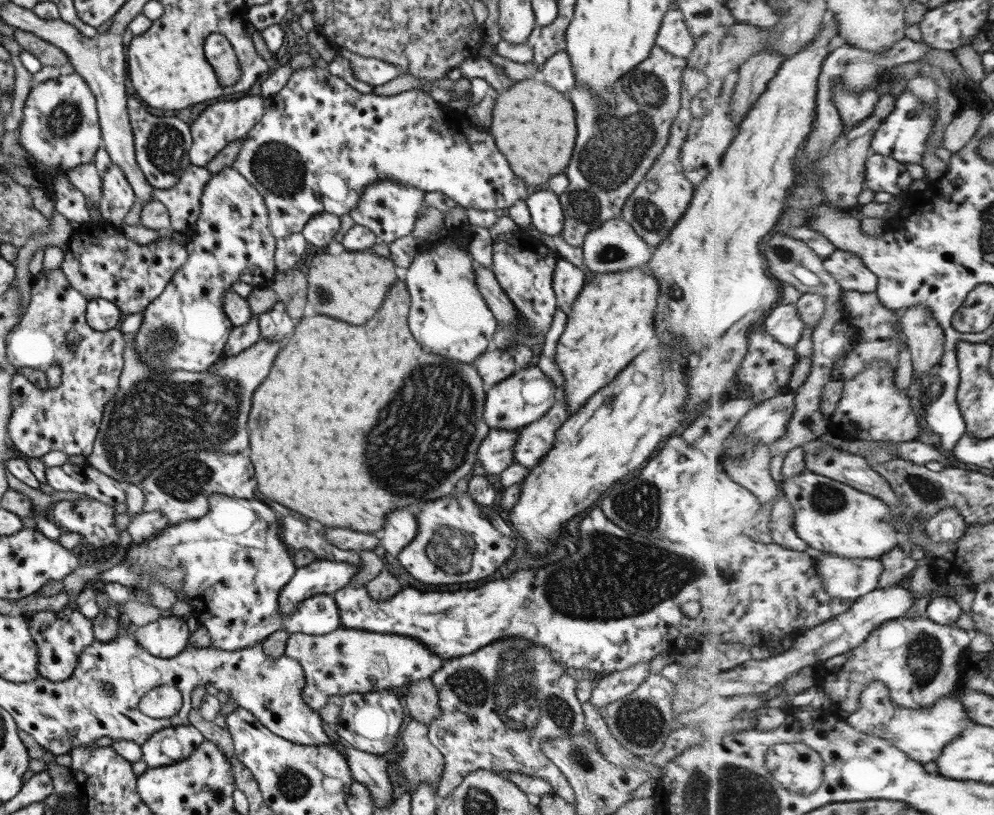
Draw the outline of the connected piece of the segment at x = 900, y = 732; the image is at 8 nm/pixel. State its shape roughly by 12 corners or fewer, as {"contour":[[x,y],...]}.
{"contour":[[877,681],[848,724],[923,764],[940,759],[965,728],[955,693],[932,708],[893,703]]}

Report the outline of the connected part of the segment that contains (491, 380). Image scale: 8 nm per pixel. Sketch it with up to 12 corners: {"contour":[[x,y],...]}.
{"contour":[[488,348],[473,363],[484,390],[516,372],[512,354]]}

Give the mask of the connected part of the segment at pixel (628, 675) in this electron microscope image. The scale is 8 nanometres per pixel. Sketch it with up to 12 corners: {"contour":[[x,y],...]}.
{"contour":[[649,661],[607,673],[594,683],[589,704],[607,703],[633,692],[649,674]]}

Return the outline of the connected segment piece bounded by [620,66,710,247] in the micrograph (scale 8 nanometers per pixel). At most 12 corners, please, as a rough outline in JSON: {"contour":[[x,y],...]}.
{"contour":[[686,66],[666,145],[622,218],[647,245],[666,239],[692,199],[679,150],[692,97],[709,85]]}

